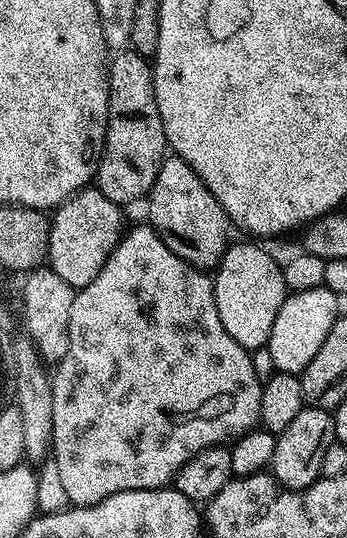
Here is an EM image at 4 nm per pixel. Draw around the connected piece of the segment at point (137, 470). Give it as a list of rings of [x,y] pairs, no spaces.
[[[149,224],[138,225],[131,233],[129,230],[104,263],[100,275],[96,275],[92,283],[75,292],[72,319],[68,319],[68,335],[68,355],[57,362],[55,369],[58,370],[53,370],[52,373],[52,459],[56,467],[60,467],[60,479],[64,482],[64,491],[68,491],[71,506],[95,505],[120,491],[169,486],[180,467],[184,467],[184,463],[188,463],[192,455],[213,445],[233,443],[259,424],[260,395],[264,383],[252,367],[251,350],[240,347],[240,343],[236,343],[236,339],[232,339],[232,335],[224,331],[224,323],[220,323],[211,274],[180,259],[180,255],[173,253]]]

